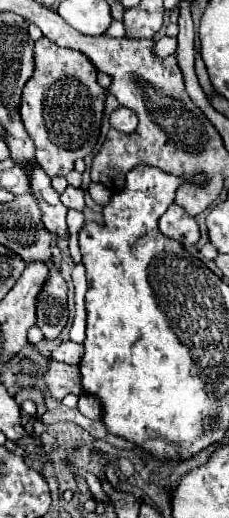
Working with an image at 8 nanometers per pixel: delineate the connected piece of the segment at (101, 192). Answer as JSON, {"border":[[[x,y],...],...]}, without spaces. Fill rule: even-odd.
{"border":[[[90,183],[90,187],[88,187],[88,193],[90,193],[90,197],[100,205],[100,207],[104,207],[106,203],[108,203],[108,199],[110,199],[110,189],[106,189],[106,185],[102,185],[102,183]]]}

